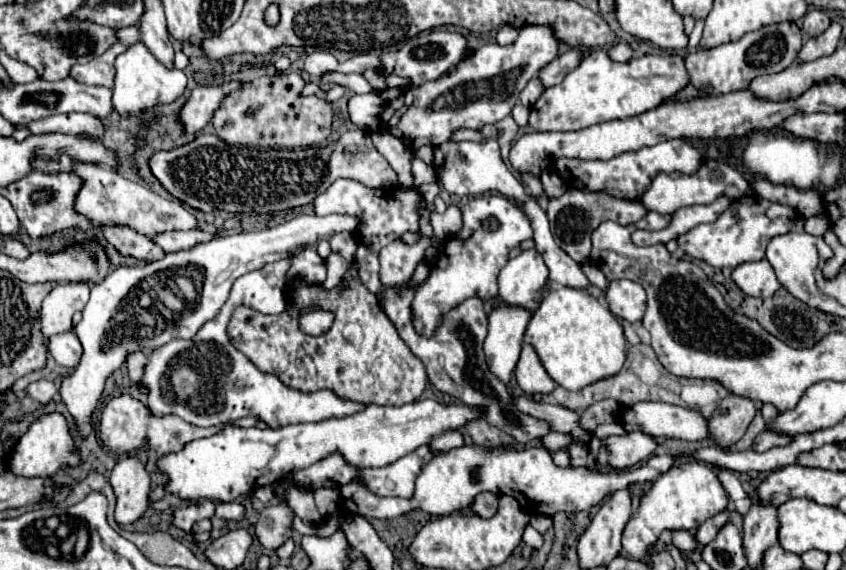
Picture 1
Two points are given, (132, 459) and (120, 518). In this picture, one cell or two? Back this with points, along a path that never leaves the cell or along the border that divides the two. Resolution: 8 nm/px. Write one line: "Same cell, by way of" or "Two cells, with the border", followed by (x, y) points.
Same cell, by way of (129, 514)

